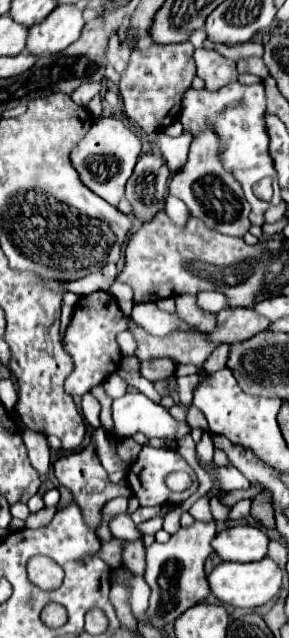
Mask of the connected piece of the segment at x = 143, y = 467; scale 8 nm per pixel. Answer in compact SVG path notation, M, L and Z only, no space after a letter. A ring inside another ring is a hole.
M146 444L146 446L140 450L138 458L128 466L126 482L128 482L130 490L132 490L132 494L138 498L140 506L180 504L180 502L184 502L186 498L190 498L190 496L198 490L198 480L196 480L194 470L188 466L188 462L186 462L186 460L184 460L176 450L172 450L172 448L154 448L154 446L150 446L150 444ZM180 470L182 470L182 472L188 472L188 474L192 476L194 484L192 484L192 488L186 490L186 492L180 492L180 494L178 494L178 492L170 492L164 480L166 480L168 474L172 474L172 472L180 472Z

